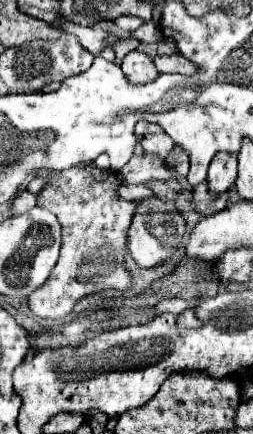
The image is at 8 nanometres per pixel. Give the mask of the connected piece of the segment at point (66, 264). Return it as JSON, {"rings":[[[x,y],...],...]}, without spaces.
{"rings":[[[80,164],[80,166],[72,166],[68,170],[62,172],[50,172],[50,170],[38,170],[36,176],[48,178],[48,186],[38,194],[38,206],[46,208],[50,212],[54,212],[62,224],[62,246],[60,246],[60,258],[52,270],[52,274],[48,276],[48,280],[44,282],[44,286],[36,288],[36,292],[32,292],[32,296],[28,296],[28,304],[32,308],[32,312],[36,316],[42,318],[64,318],[68,312],[72,312],[74,304],[84,296],[90,294],[94,290],[100,288],[132,288],[132,278],[130,272],[124,266],[124,256],[128,252],[128,244],[126,244],[126,234],[136,210],[136,202],[128,202],[122,200],[116,194],[116,188],[120,186],[118,174],[112,170],[100,170],[94,164]]]}

